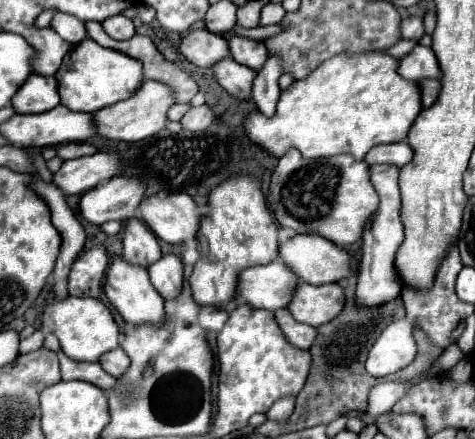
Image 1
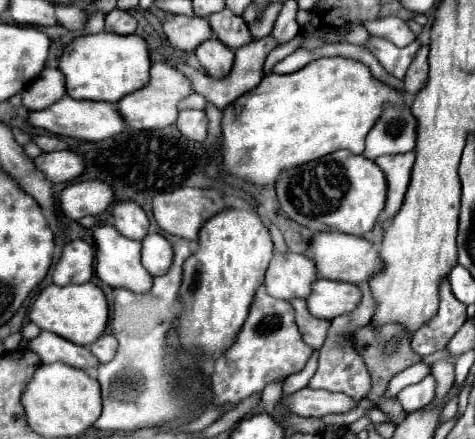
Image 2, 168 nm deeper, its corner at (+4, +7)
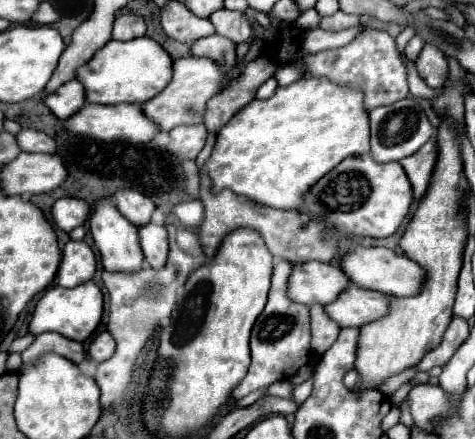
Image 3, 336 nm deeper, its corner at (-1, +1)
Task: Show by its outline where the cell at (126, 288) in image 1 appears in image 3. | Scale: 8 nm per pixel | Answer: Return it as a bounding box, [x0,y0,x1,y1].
[91,200,145,272]

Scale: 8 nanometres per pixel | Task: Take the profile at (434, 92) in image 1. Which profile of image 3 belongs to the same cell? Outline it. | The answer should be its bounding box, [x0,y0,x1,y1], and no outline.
[415,46,447,88]

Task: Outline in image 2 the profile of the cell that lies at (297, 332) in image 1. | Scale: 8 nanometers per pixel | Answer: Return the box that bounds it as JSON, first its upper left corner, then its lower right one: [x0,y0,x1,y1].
[292,300,330,350]

